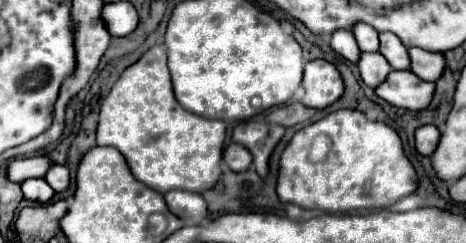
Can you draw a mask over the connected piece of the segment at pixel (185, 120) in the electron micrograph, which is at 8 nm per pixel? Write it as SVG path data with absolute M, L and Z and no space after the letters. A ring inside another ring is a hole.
M161 44L151 46L135 64L125 68L101 104L97 144L117 148L135 178L145 176L143 184L157 192L173 188L203 192L213 188L221 176L221 146L225 140L225 122L207 120L179 106L173 96L167 56Z

